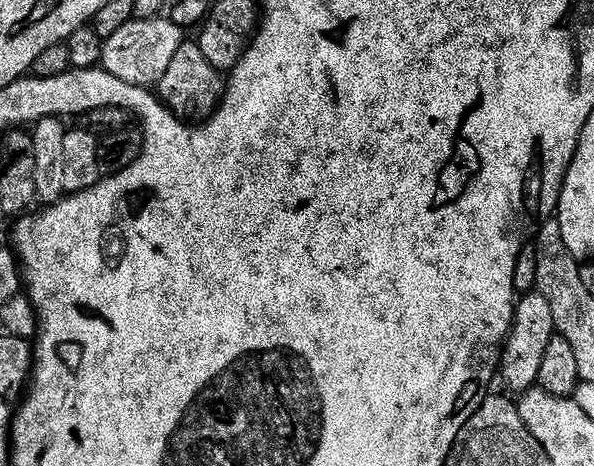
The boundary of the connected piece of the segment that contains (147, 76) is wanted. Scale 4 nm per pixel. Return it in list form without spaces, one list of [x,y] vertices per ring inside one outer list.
[[[156,16],[154,18],[136,17],[125,28],[113,32],[103,43],[102,69],[108,70],[117,80],[125,80],[125,84],[137,84],[155,88],[173,56],[185,41],[185,32],[177,24],[173,24],[170,17]]]

